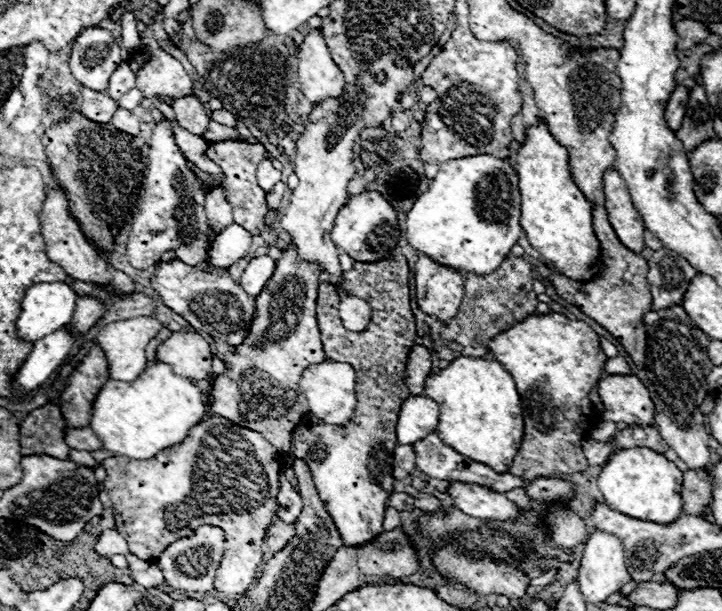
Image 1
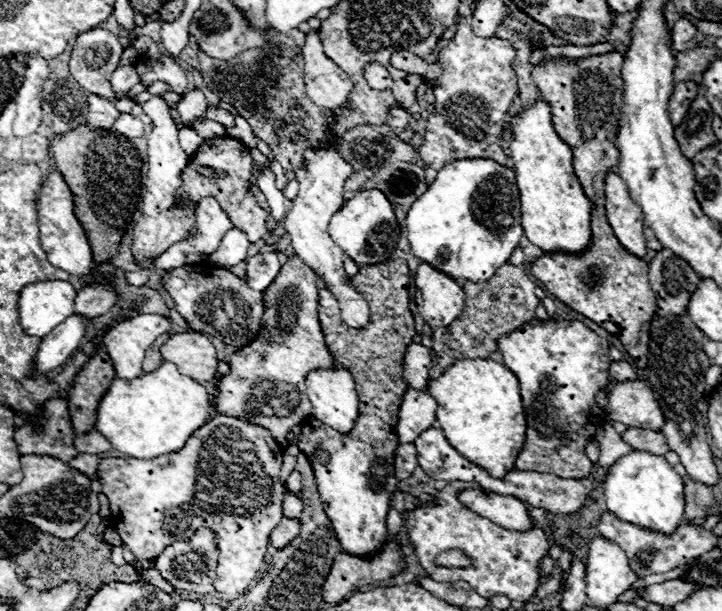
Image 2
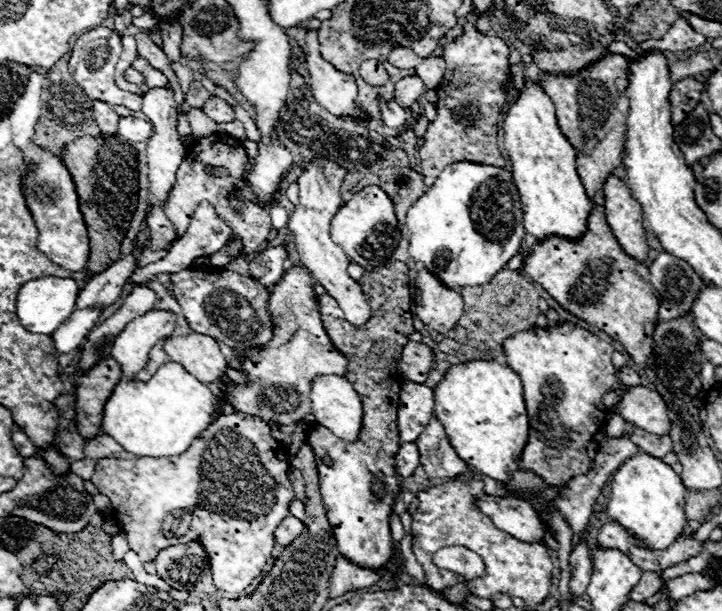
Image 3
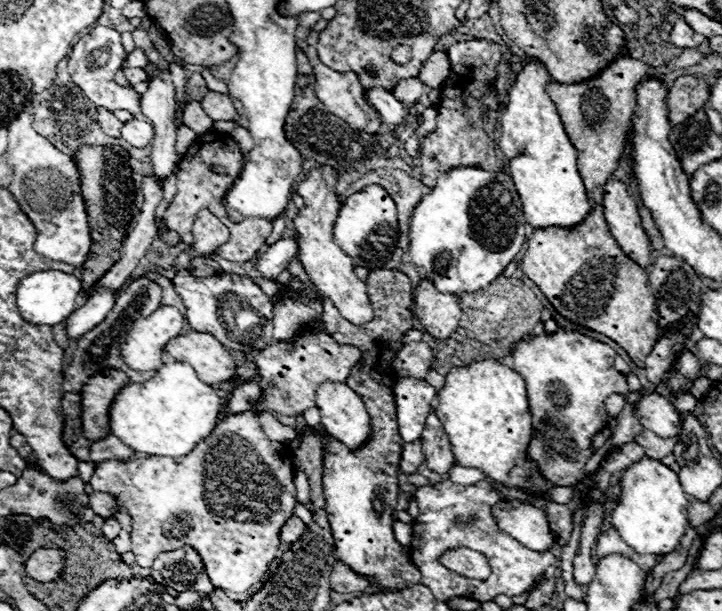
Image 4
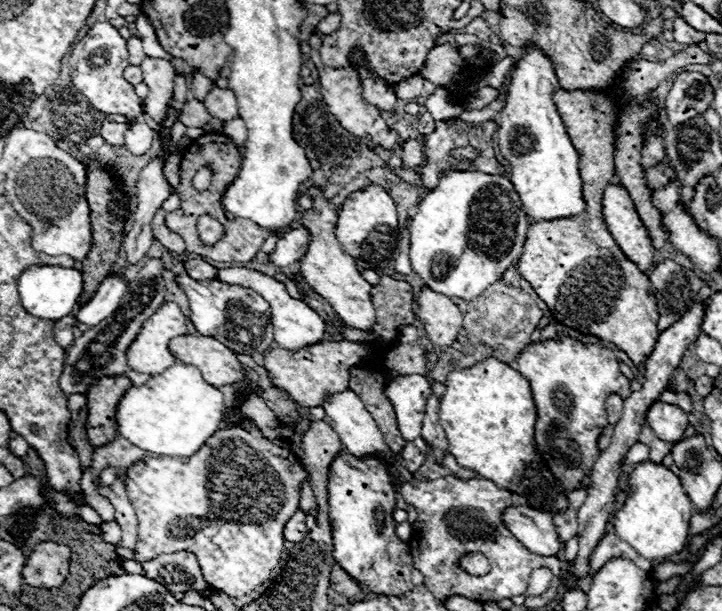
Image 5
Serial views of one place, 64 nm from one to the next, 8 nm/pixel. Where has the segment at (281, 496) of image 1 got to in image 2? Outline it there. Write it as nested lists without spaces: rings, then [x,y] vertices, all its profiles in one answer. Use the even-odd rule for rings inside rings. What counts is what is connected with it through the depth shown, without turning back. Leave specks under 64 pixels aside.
[[[288,492],[286,498],[284,498],[282,508],[284,508],[284,516],[286,516],[286,518],[298,518],[298,516],[302,514],[304,504],[302,504],[302,500],[300,500],[296,494]]]

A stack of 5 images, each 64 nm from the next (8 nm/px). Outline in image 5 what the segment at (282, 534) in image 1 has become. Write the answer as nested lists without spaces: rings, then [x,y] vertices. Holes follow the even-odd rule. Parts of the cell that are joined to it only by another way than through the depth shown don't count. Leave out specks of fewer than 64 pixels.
[[[298,510],[290,520],[288,524],[284,526],[284,538],[288,542],[300,542],[304,540],[304,536],[308,534],[308,528],[306,528],[306,512]]]

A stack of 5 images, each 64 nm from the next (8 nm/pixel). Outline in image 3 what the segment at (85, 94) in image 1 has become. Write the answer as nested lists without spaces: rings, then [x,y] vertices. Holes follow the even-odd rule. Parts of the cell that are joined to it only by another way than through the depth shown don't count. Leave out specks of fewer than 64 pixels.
[[[94,100],[92,110],[94,110],[94,120],[96,120],[96,124],[100,126],[102,132],[108,132],[108,134],[118,132],[118,116],[112,112],[112,106]]]

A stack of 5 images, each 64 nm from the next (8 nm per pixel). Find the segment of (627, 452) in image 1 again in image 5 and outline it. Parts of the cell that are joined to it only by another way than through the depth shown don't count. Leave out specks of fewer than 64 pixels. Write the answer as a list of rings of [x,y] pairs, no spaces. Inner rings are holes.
[[[654,462],[638,464],[630,474],[630,492],[624,506],[614,514],[614,530],[646,560],[664,560],[684,550],[688,542],[694,504],[686,496],[680,480],[666,466]]]

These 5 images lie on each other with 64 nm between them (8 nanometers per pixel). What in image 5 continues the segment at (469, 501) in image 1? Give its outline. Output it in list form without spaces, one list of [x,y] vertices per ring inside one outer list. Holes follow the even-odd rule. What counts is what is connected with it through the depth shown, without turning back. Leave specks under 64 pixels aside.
[[[514,506],[504,512],[504,524],[528,550],[538,552],[540,556],[558,556],[564,548],[552,516],[546,512],[528,506]]]

